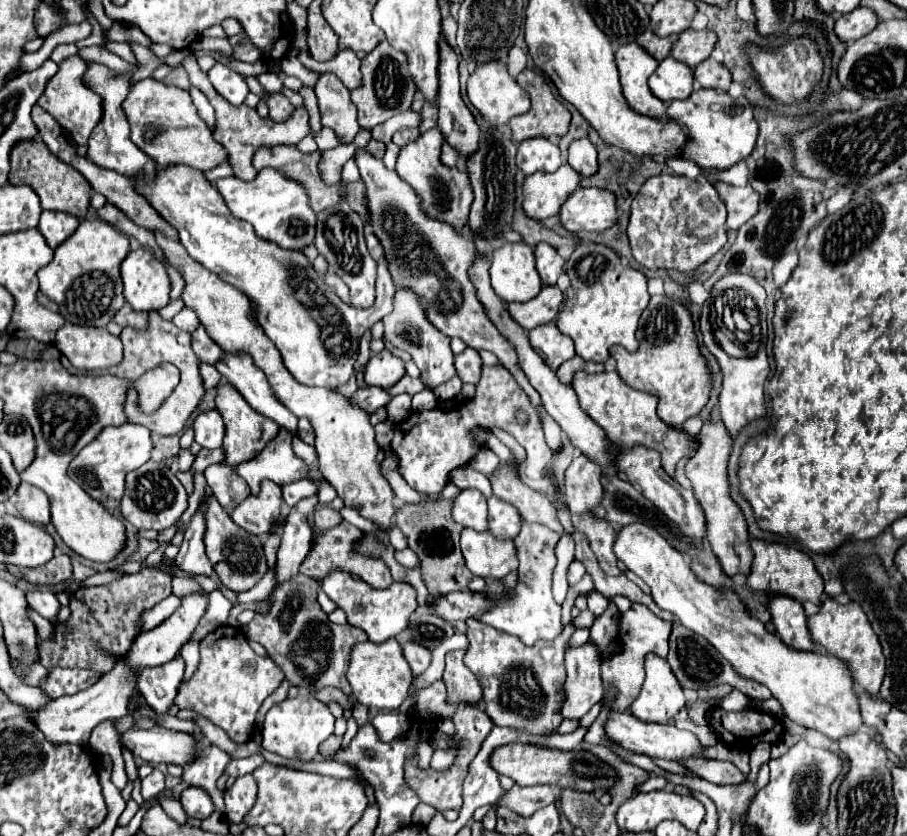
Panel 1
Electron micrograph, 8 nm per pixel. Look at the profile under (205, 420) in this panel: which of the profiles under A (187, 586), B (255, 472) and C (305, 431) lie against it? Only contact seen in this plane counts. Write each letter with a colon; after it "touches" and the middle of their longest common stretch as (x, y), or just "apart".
A: apart
B: apart
C: apart

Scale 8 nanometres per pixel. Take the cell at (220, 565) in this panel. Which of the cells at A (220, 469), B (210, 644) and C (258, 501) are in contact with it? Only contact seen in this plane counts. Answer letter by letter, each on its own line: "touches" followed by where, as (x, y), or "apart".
A: touches (218, 503)
B: apart
C: touches (243, 528)

